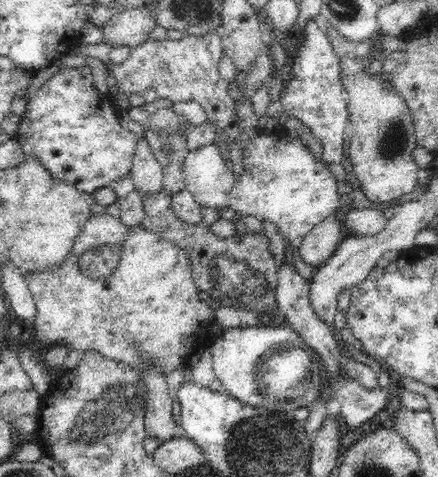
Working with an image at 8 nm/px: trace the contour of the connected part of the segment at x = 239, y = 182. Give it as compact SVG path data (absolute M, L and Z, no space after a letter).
M280 128L273 132L258 131L245 144L245 153L242 160L243 172L234 175L232 163L227 162L220 155L220 149L214 142L211 145L198 147L190 151L183 164L183 175L186 183L185 189L190 191L198 206L204 208L230 208L244 216L254 216L259 221L268 221L278 227L278 231L289 249L299 247L303 239L313 230L316 224L320 224L323 218L342 211L341 196L338 194L338 178L328 169L328 163L316 159L308 151L308 147L298 138L292 138Z

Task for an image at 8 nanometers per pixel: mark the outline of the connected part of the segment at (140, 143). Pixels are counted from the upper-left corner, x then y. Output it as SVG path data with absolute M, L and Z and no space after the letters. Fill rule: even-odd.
M138 138L131 170L134 189L140 196L162 192L163 168L151 151L147 139Z

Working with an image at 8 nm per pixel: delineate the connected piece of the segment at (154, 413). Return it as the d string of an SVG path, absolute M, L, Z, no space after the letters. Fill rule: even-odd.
M152 367L141 371L141 380L146 385L145 432L161 443L183 436L179 418L172 413L174 399L168 394L167 377L160 369Z

